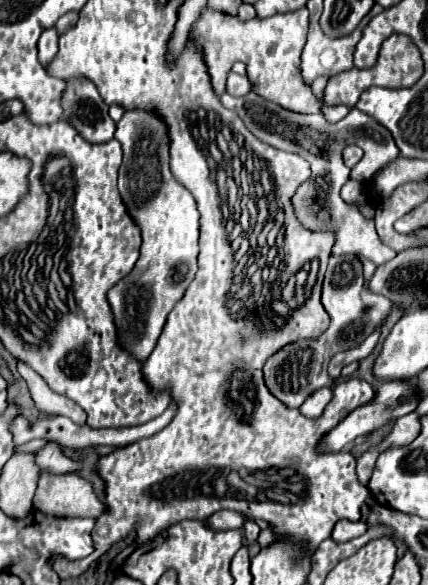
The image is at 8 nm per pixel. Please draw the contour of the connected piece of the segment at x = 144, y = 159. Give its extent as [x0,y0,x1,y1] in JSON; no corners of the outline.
[106,114,200,362]

